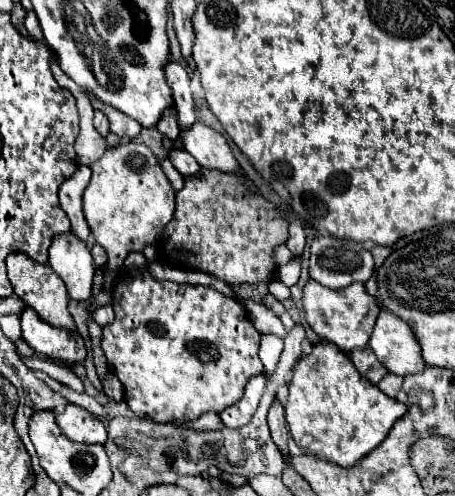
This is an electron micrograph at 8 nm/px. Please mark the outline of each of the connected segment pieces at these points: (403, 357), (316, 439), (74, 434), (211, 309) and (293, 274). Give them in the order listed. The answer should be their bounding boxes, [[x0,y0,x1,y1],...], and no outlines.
[[368,310,426,376],[286,340,406,466],[56,404,106,444],[102,268,264,424],[280,256,300,286]]

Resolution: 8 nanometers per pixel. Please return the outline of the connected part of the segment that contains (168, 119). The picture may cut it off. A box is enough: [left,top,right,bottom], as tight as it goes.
[158,108,180,142]

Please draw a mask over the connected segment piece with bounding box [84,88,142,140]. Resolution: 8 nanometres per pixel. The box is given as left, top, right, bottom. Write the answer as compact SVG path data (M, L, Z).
M84 88L84 94L90 98L90 102L92 102L92 106L98 110L102 110L106 116L108 116L108 120L110 120L110 132L112 134L116 134L116 136L120 136L120 138L134 138L134 136L138 136L138 132L142 130L142 126L136 122L136 120L132 120L130 116L126 116L124 112L120 112L120 110L116 110L116 108L112 108L112 106L108 106L108 104L104 104L100 98L96 98L90 90L86 90Z

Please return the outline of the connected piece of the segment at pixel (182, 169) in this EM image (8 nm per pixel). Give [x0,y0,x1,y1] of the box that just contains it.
[170,148,200,176]

